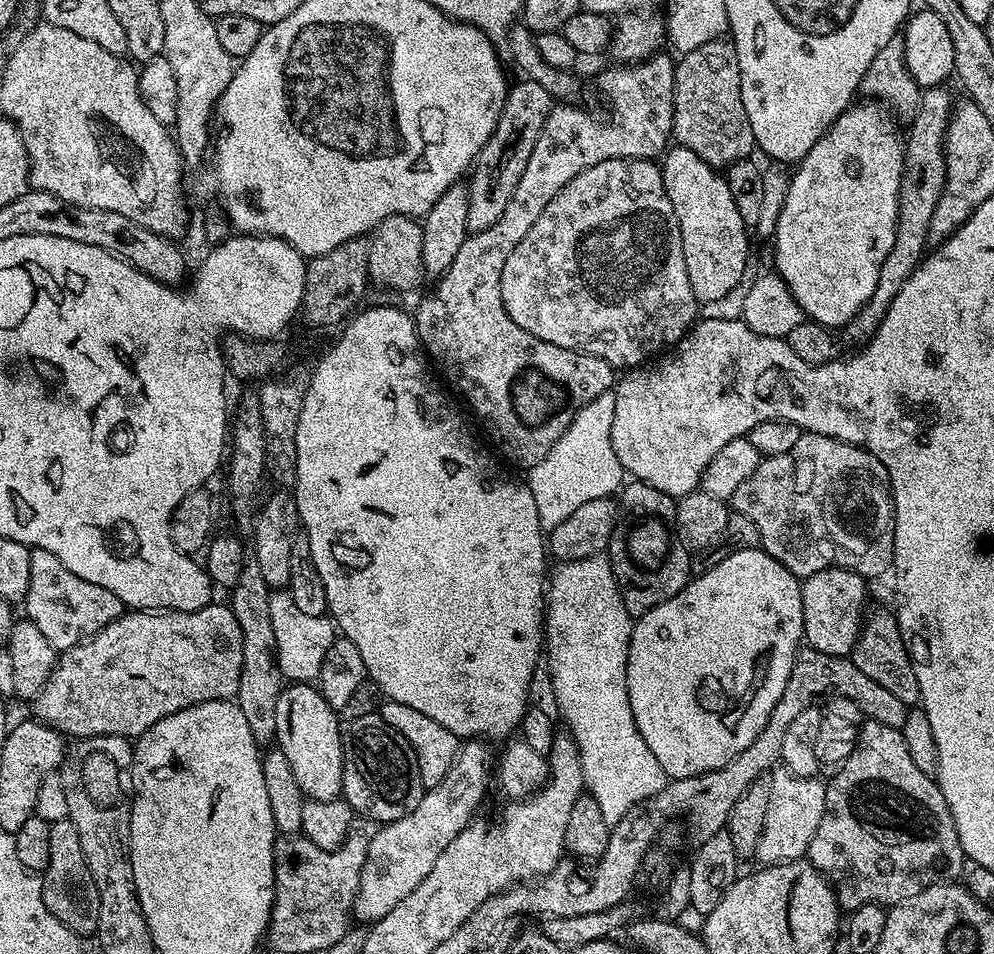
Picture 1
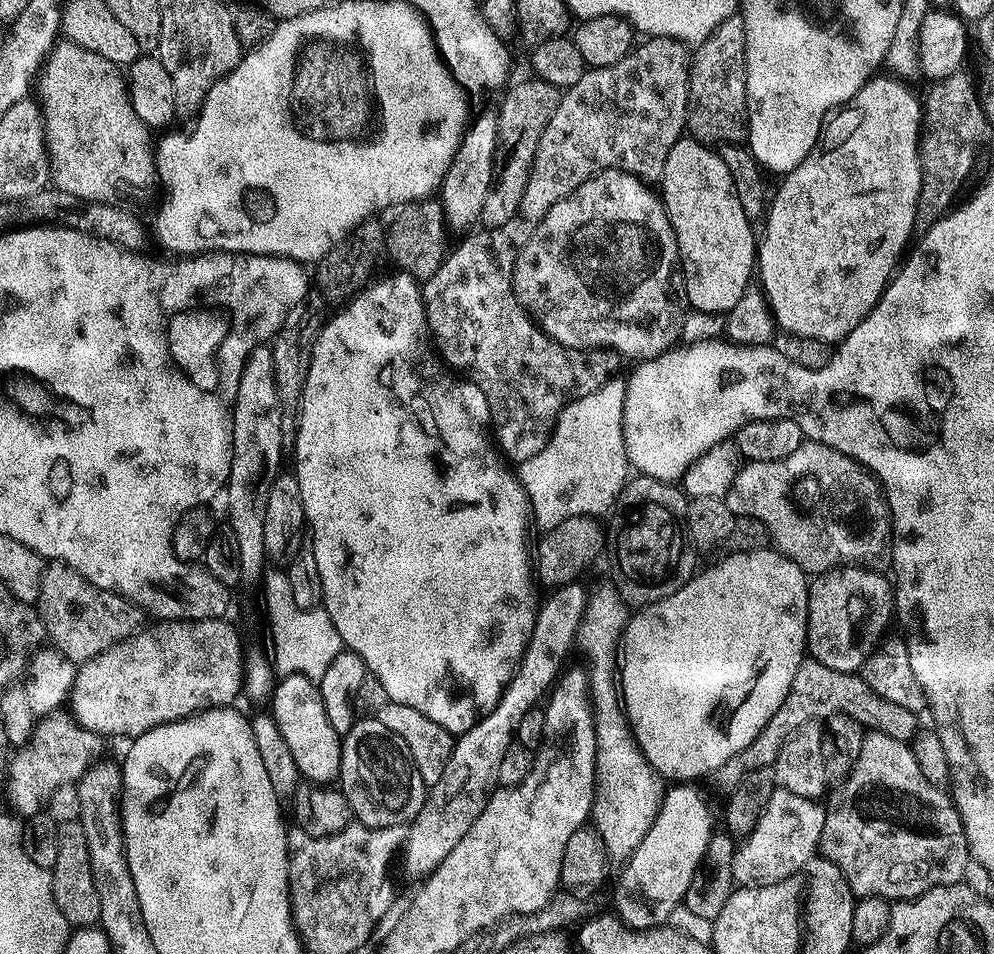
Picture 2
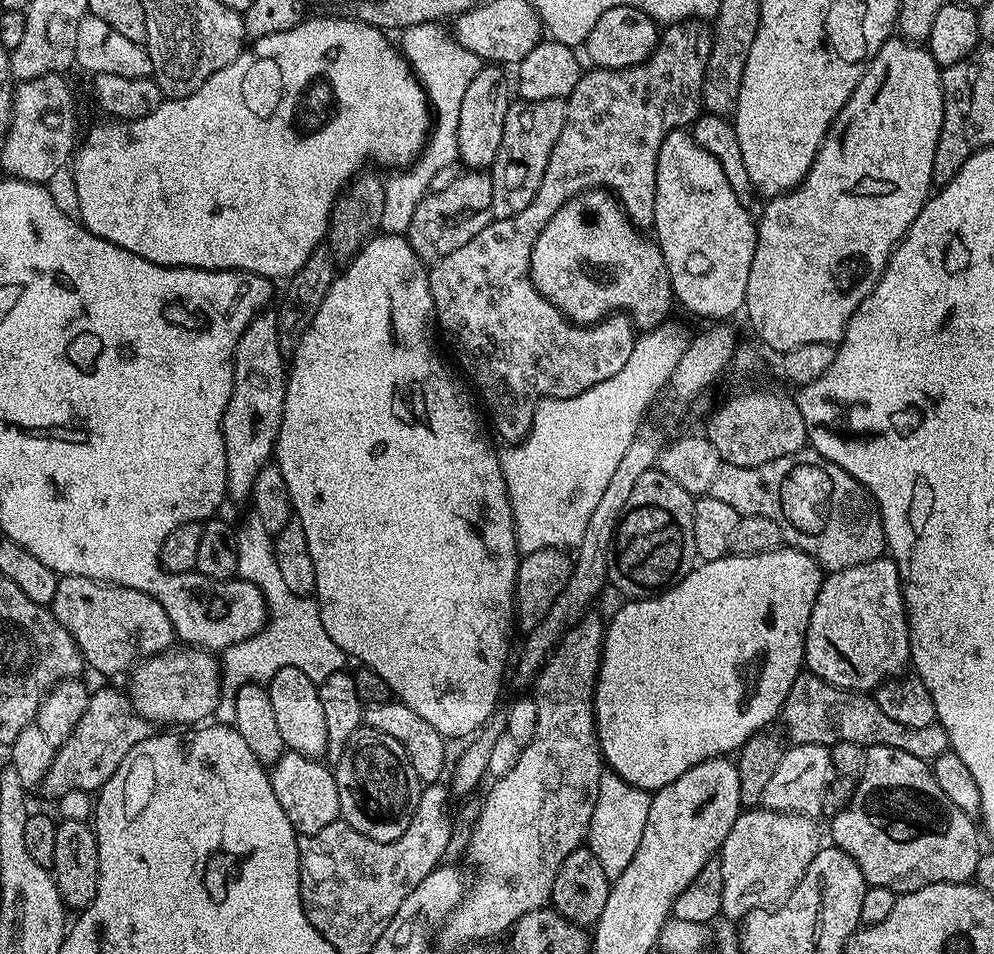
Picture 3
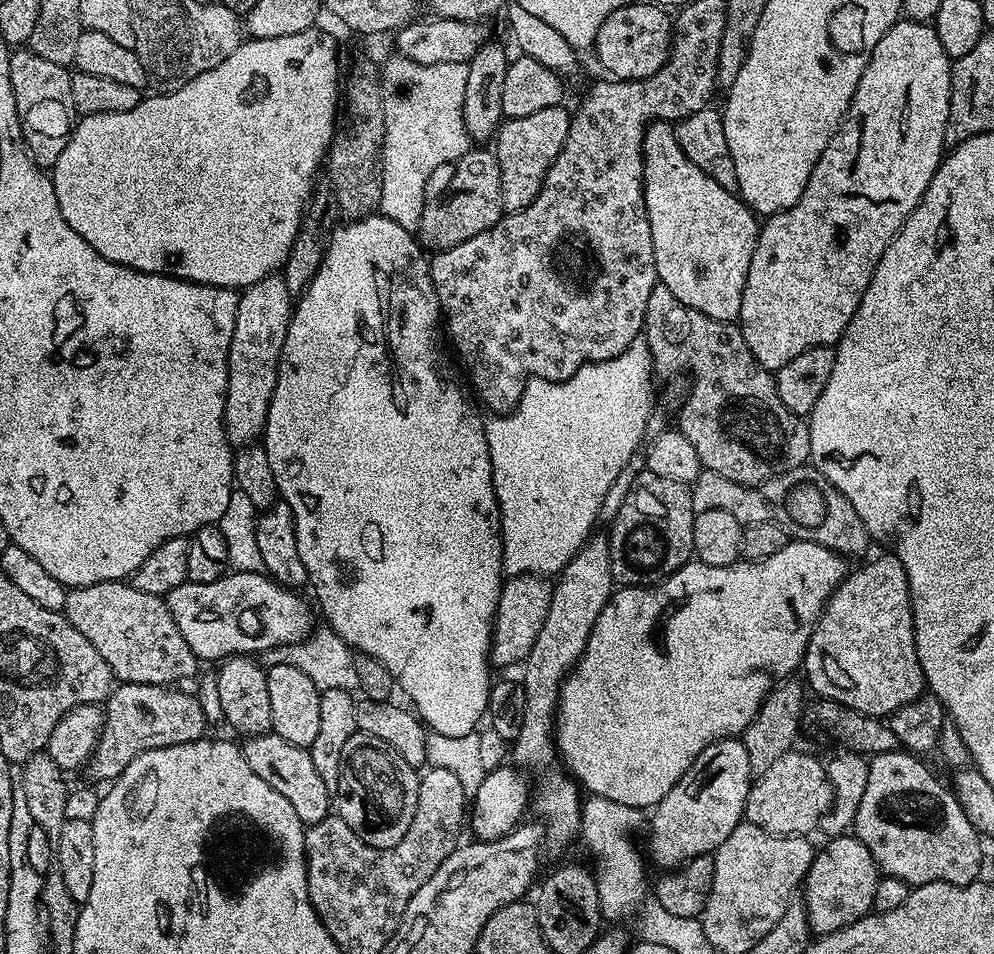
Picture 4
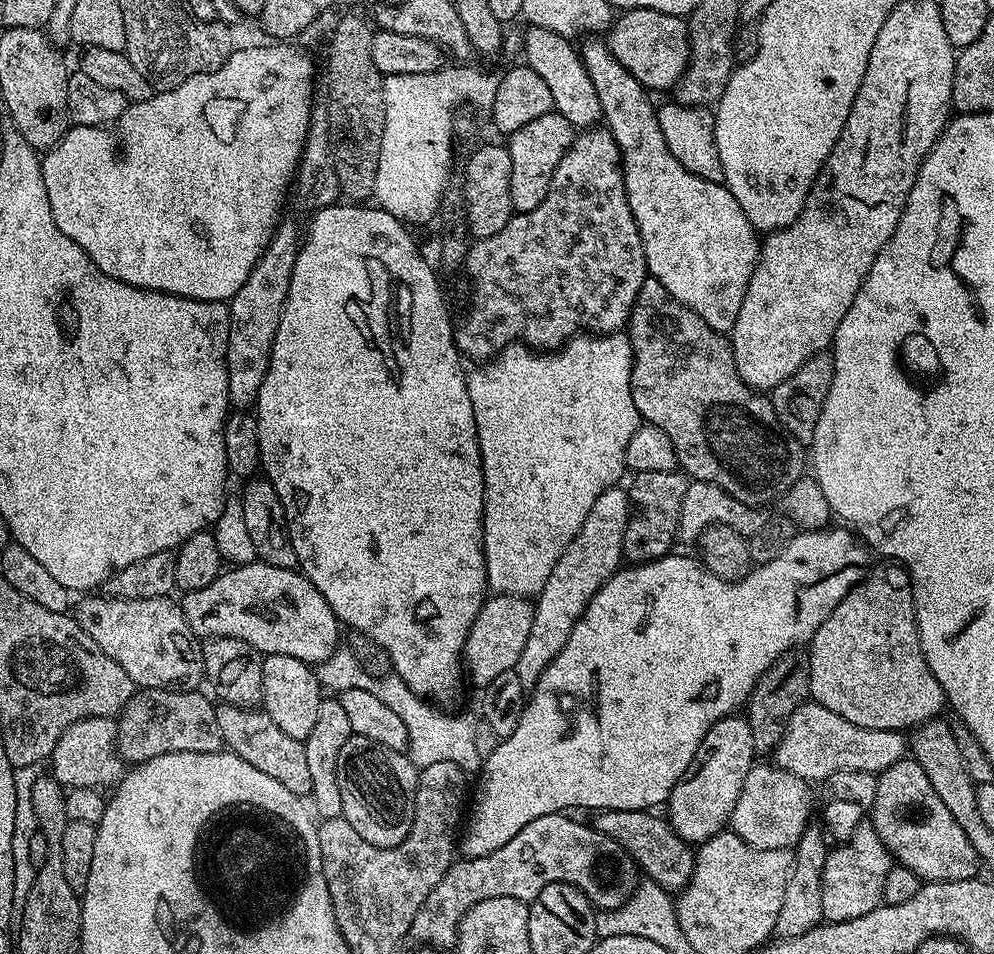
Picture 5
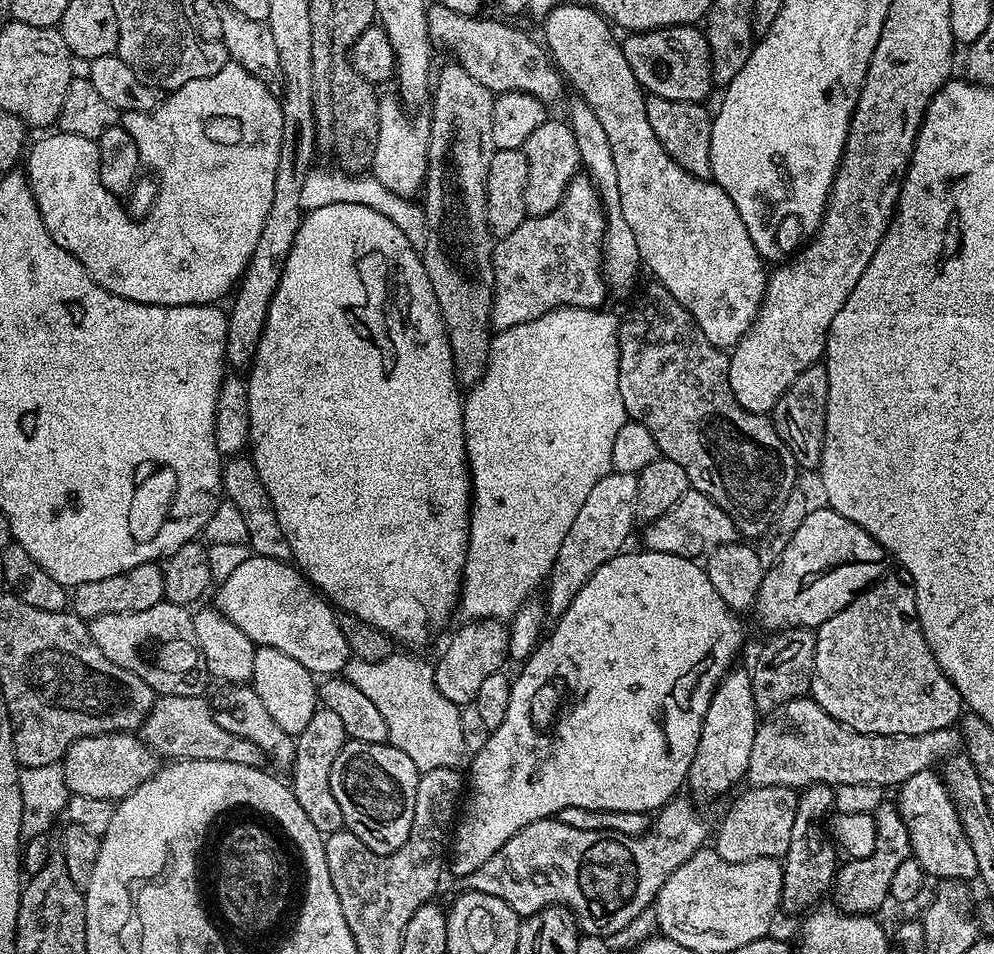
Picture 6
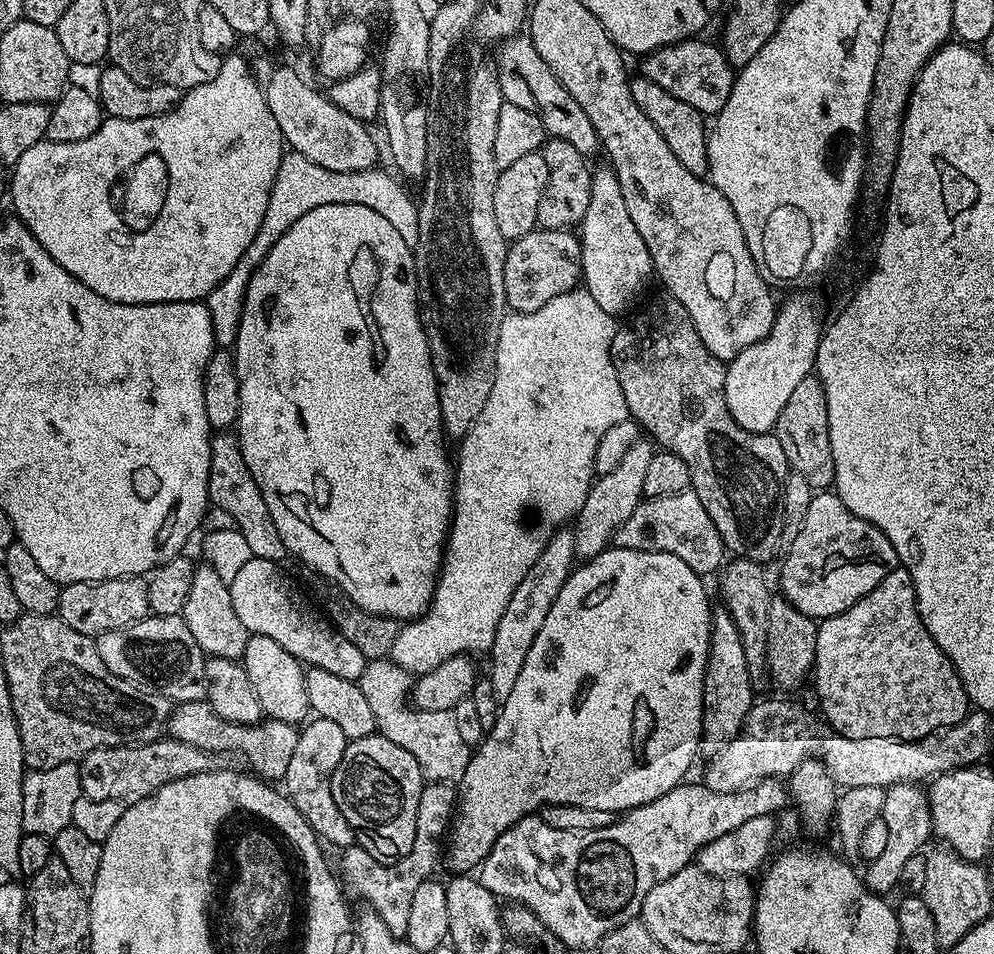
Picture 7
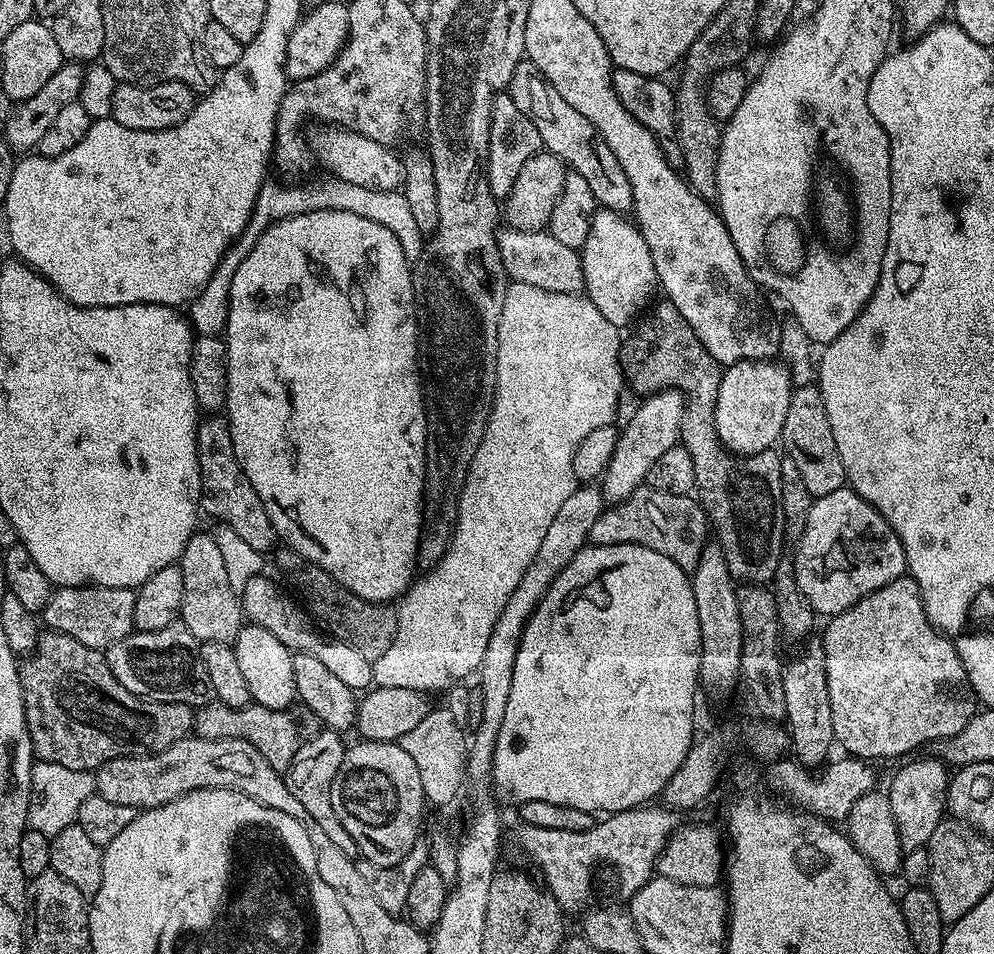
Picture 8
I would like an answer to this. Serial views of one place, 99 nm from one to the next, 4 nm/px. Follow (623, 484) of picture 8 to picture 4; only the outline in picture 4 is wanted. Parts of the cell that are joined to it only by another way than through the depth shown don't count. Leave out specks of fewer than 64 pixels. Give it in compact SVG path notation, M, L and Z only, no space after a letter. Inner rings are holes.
M607 535L589 536L557 580L560 581L555 581L546 622L542 622L542 630L538 630L538 638L534 638L534 646L522 665L526 714L522 717L522 731L510 744L511 763L521 769L548 768L557 763L554 729L556 710L560 707L560 685L580 661L590 630L614 591Z

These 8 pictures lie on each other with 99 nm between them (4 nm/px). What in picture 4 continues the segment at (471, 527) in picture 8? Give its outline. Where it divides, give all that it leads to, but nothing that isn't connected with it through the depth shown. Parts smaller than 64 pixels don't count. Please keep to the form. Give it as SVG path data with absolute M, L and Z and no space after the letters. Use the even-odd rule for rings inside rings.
M643 335L634 338L618 358L610 358L606 362L597 364L583 364L568 380L550 382L549 380L529 380L522 390L522 398L516 403L510 414L496 414L485 423L486 442L490 446L490 462L492 463L492 485L496 488L496 501L500 507L500 541L502 542L502 562L504 563L504 576L527 576L539 574L545 578L563 572L564 568L578 554L584 541L593 535L595 524L598 524L600 507L606 498L606 490L618 478L618 474L628 464L628 459L637 455L636 447L640 439L645 439L648 430L648 418L654 411L652 405L652 380L654 381L654 365L652 352L644 341Z

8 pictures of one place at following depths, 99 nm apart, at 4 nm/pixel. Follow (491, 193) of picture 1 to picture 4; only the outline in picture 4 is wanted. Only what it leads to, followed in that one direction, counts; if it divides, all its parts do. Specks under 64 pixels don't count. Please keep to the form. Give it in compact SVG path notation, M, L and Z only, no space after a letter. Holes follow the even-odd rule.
M555 104L546 110L526 114L526 118L505 119L501 123L494 137L494 151L502 174L505 213L523 212L526 206L530 206L530 202L534 202L534 198L538 198L538 190L542 190L542 182L554 158L558 158L562 142L566 142L566 134L570 130L572 117L569 109L566 109Z

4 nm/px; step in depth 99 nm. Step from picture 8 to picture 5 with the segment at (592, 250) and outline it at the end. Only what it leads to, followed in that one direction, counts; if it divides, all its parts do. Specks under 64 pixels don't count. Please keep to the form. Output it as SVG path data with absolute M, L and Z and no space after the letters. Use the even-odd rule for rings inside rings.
M529 25L526 30L524 34L525 65L534 70L549 87L553 109L562 114L575 129L586 130L595 127L603 119L601 103L598 92L594 88L594 82L586 72L573 41L569 37L555 34L552 30L536 25Z

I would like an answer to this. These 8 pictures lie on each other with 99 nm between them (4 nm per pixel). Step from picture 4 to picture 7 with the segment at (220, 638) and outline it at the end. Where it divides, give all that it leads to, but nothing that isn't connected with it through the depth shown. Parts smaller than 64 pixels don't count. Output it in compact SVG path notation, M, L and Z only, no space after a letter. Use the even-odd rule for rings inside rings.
M254 558L238 570L234 582L228 585L242 626L246 626L251 635L274 638L282 650L290 650L290 654L305 666L330 670L330 674L338 674L338 678L359 681L366 663L362 650L350 646L350 642L346 642L346 638L342 638L342 634L313 607L309 597L305 593L304 597L288 581L287 574L280 568L283 567L275 560Z

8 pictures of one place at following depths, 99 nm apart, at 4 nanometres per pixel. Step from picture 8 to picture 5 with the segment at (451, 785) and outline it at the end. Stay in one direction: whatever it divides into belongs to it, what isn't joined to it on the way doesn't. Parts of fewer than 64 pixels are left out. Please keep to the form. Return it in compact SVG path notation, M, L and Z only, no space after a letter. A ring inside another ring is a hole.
M346 646L337 647L336 653L326 658L326 662L315 665L314 671L320 680L321 689L328 691L329 688L332 691L329 693L339 694L353 688L354 690L370 690L370 694L382 698L382 702L386 702L390 710L394 710L394 714L398 714L398 718L402 718L402 722L406 724L408 735L406 755L417 769L434 766L434 762L454 762L459 768L464 769L465 773L476 774L481 771L482 757L474 746L476 724L468 721L464 716L451 716L450 713L440 709L443 707L414 694L414 690L410 690L410 686L406 686L406 682L402 682L400 676L393 674L387 677L385 684L384 680L366 674L366 670L358 666L358 658L354 658L354 654Z

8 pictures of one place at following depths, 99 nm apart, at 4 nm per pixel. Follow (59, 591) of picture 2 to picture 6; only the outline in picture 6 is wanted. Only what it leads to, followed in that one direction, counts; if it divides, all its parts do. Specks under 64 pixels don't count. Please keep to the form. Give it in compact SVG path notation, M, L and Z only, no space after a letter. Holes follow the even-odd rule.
M162 602L158 606L150 606L150 610L102 614L90 621L88 632L94 638L98 650L102 650L102 654L106 654L114 666L122 666L122 670L138 674L146 686L161 696L204 696L209 691L208 667L204 665L202 650L198 646L198 634L194 634L192 612L185 605Z

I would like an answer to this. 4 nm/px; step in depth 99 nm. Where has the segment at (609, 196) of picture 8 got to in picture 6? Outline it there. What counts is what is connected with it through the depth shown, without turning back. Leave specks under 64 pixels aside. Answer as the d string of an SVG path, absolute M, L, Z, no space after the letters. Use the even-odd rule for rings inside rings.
M438 2L427 5L428 38L437 49L452 52L451 59L474 78L482 82L494 94L501 92L525 92L538 98L545 106L566 92L566 84L554 67L545 45L539 39L527 36L520 28L511 28L500 20L480 20L479 15L463 16L450 6Z

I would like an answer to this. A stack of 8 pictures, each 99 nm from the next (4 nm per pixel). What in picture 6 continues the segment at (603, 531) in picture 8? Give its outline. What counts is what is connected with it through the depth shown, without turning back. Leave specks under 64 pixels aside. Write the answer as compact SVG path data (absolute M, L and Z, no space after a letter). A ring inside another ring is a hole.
M686 491L682 498L666 514L659 516L657 520L647 521L644 527L643 547L650 552L662 554L678 554L687 560L707 557L718 546L737 543L738 533L730 514L722 510L706 494L701 492Z

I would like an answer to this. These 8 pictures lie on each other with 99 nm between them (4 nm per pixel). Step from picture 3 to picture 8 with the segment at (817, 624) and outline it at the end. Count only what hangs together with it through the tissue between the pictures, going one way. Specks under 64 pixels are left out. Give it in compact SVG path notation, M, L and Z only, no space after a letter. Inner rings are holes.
M907 574L900 576L894 582L890 582L886 586L882 586L878 590L874 590L869 596L866 598L862 598L858 601L854 606L850 606L845 612L840 612L837 616L831 617L827 621L828 629L822 633L822 639L824 641L824 653L826 654L826 686L830 690L830 714L834 718L834 734L836 735L835 743L837 745L841 744L842 747L845 748L847 755L852 758L859 758L865 762L877 762L876 760L896 760L899 761L901 758L907 757L909 754L907 752L912 752L915 748L920 748L923 744L931 744L935 745L939 741L944 741L949 739L952 735L956 735L960 730L968 722L970 722L973 715L975 715L978 711L978 701L976 699L975 692L972 691L972 687L970 686L970 682L968 681L968 672L962 666L962 658L958 654L958 650L952 645L951 639L945 636L942 632L937 632L935 626L930 622L930 618L926 614L926 610L924 609L924 603L922 602L922 594L918 590L918 582L914 582L914 578Z

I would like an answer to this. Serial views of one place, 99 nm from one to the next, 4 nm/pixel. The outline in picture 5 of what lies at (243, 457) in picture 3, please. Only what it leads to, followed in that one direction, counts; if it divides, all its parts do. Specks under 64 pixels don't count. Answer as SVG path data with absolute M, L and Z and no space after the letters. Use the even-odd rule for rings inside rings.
M288 218L277 224L262 258L250 270L250 278L242 282L242 290L234 294L228 304L230 314L230 338L228 339L228 399L236 410L248 410L255 405L256 391L266 378L270 366L270 350L274 346L274 334L280 325L280 315L290 290L290 278L294 274L294 262L300 253L302 232Z

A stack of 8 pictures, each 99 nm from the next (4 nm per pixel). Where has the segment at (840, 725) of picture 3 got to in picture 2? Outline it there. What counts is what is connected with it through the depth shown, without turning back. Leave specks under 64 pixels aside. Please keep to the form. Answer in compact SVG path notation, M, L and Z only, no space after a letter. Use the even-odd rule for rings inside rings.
M806 658L802 666L798 666L798 674L794 674L794 686L790 686L790 694L786 694L786 702L778 706L774 718L766 722L762 734L746 746L730 762L722 765L716 773L714 780L724 787L724 790L731 790L744 779L747 772L754 768L772 768L776 763L782 746L793 736L799 728L813 722L831 721L833 716L849 716L864 727L868 732L881 732L886 738L898 738L905 742L911 742L918 736L916 730L917 713L903 709L894 702L886 702L886 698L878 698L870 686L866 686L863 676L854 672L838 672L830 670L830 666L822 666L822 662Z

